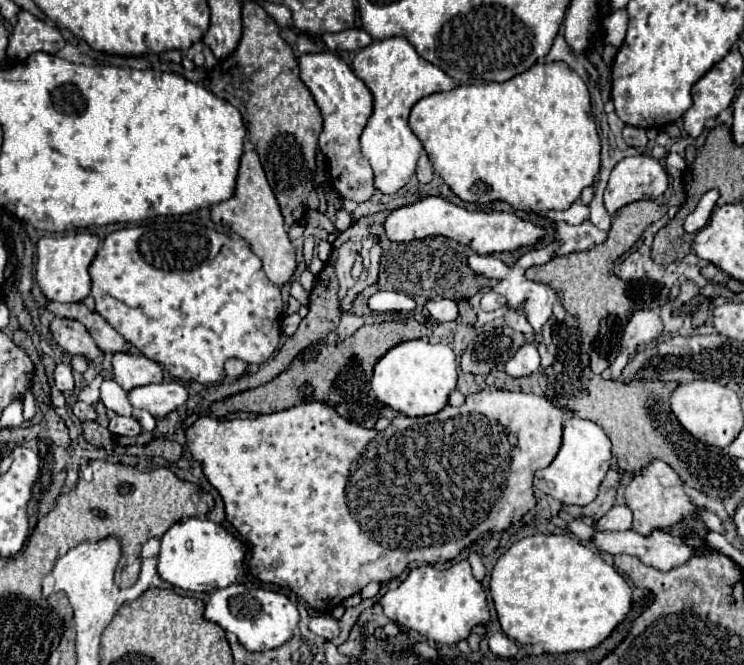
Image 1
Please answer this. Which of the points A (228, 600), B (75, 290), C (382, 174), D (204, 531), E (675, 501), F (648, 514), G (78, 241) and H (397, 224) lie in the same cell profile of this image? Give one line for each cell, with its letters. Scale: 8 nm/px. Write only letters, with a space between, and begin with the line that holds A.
A
B G
C
D
E F
H

